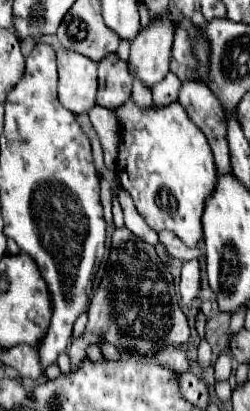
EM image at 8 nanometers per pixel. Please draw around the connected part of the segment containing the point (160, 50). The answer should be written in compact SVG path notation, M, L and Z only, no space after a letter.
M168 18L152 20L146 30L132 40L128 68L136 80L152 88L168 74L170 48L174 40L174 26Z

